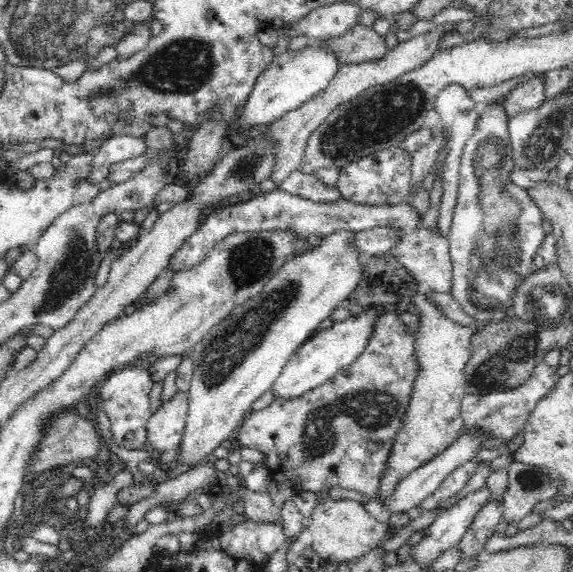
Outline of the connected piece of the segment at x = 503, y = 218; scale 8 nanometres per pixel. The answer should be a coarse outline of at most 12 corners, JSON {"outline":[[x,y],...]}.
{"outline":[[502,104],[462,152],[450,295],[505,318],[546,221],[514,166]]}

